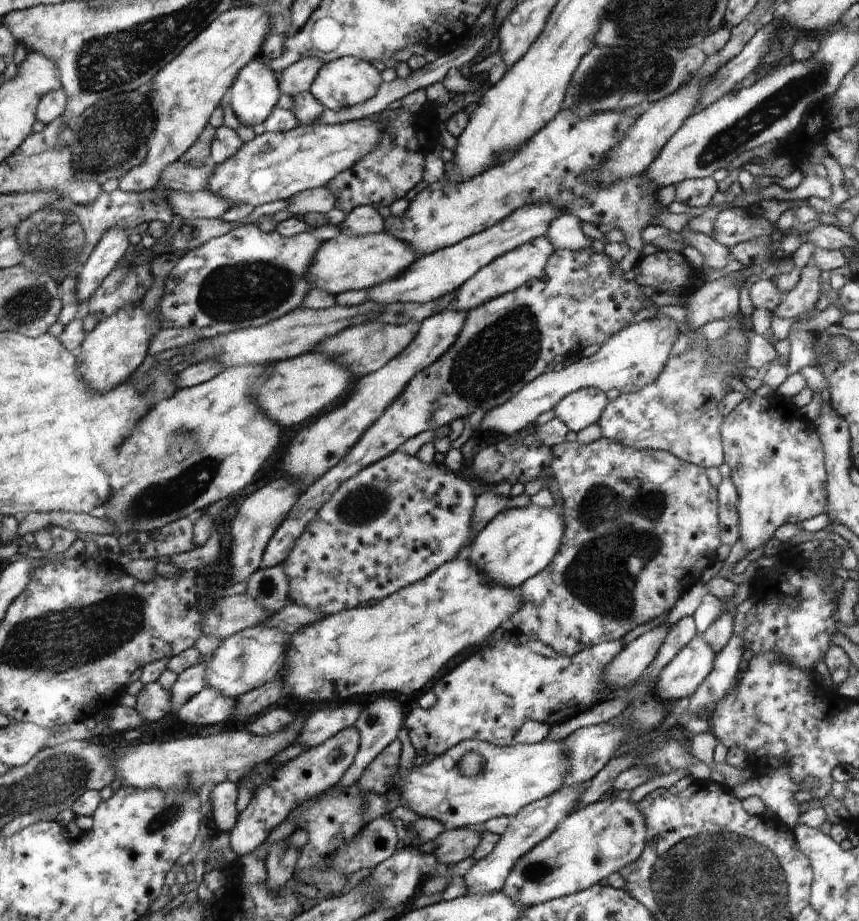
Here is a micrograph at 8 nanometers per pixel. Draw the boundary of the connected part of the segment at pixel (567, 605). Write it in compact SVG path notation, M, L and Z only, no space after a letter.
M602 437L593 443L581 445L577 441L562 442L557 447L552 447L557 456L557 463L552 465L556 469L557 489L562 496L563 520L566 525L566 534L563 536L562 546L554 558L554 562L522 583L519 587L520 606L511 614L511 629L523 633L529 639L540 641L551 646L562 656L572 656L585 648L593 647L608 641L618 641L639 624L644 624L668 613L685 592L699 580L704 580L714 569L716 549L721 546L719 539L718 499L717 488L712 487L706 477L704 467L676 458L668 451L656 449L633 449L616 441Z

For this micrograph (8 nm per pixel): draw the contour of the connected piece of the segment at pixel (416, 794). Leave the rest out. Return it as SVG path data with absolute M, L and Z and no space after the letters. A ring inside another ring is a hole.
M466 739L444 754L435 757L430 763L424 762L419 767L414 765L404 774L396 771L390 778L391 787L386 794L392 795L396 804L410 808L414 814L441 822L445 830L469 828L471 831L480 832L486 820L498 818L498 816L516 816L527 804L535 803L551 795L554 790L562 788L563 780L567 778L570 767L566 749L563 748L563 740L550 742L544 739L534 744L516 743L515 746L501 747L486 741ZM466 752L476 753L483 760L481 771L476 776L461 774L460 761Z

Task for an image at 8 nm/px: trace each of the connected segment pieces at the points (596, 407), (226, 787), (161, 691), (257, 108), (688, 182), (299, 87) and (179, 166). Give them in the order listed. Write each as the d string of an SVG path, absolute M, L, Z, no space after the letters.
M582 387L579 391L565 396L556 406L556 416L574 432L594 424L602 416L609 403L606 393L598 388Z
M218 783L212 788L209 798L212 799L212 814L217 832L229 832L237 823L239 812L236 809L238 788L236 783Z
M159 682L144 685L137 694L136 712L141 714L145 723L153 723L168 713L169 690Z
M259 57L246 63L237 76L231 86L229 106L239 124L256 126L266 122L280 98L274 71Z
M715 176L701 179L686 179L674 185L676 202L682 202L690 208L702 208L712 202L712 197L718 192L718 179Z
M303 56L280 76L280 90L292 98L295 94L308 91L323 64L321 58Z
M181 159L169 164L165 171L160 173L158 184L166 189L174 189L193 193L204 191L210 174L213 173L214 166L204 164L200 166L190 166Z

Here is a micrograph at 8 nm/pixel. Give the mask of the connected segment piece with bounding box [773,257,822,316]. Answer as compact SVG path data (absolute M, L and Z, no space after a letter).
M812 257L800 270L800 279L796 286L785 294L773 314L779 316L797 316L815 307L821 290L821 270Z

